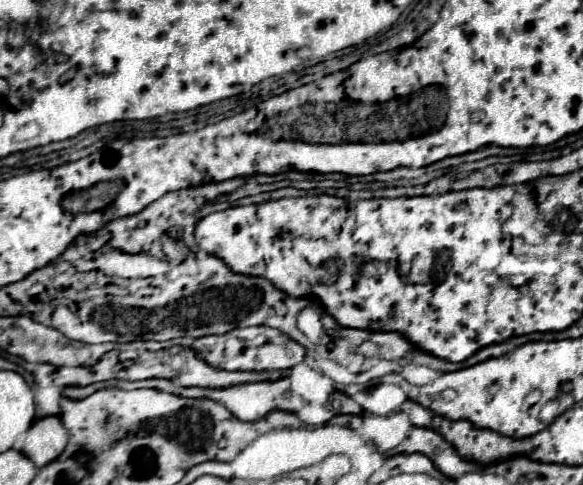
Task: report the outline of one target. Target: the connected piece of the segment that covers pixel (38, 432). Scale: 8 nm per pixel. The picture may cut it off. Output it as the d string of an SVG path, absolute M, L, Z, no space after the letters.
M42 417L28 429L22 453L36 467L42 467L56 461L66 445L68 431L62 427L62 423L56 417Z

